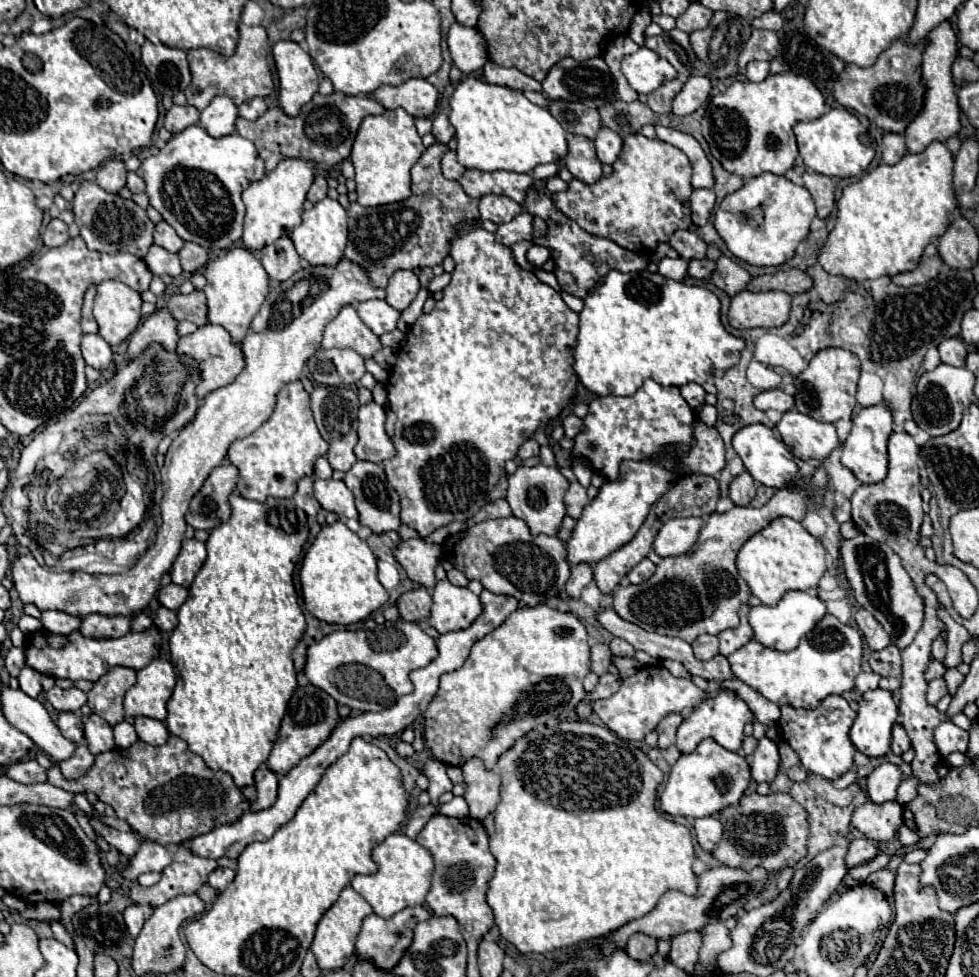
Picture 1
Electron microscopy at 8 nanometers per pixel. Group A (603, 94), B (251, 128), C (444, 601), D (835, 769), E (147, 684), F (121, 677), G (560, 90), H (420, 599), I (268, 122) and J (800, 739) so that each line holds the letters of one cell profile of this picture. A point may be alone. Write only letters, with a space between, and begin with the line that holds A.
A G
B I
C
D J
E
F
H

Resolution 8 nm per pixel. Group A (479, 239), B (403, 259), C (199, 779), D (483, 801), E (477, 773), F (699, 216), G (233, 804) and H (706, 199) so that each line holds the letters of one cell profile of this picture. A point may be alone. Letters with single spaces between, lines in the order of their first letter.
A
B
C G
D E
F H

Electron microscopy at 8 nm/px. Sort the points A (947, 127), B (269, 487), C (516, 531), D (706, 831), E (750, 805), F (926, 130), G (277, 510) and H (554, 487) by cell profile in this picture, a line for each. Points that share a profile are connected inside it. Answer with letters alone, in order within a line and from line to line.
A F
B
C
D
E
G
H

